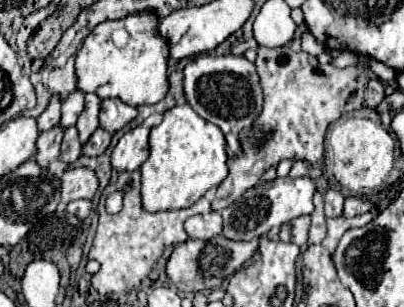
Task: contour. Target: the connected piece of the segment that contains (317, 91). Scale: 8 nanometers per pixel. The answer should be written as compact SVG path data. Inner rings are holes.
M289 45L275 47L275 49L259 47L255 65L265 95L263 113L259 115L257 123L251 129L245 129L241 133L243 155L229 157L227 161L229 175L217 187L215 199L211 201L213 211L221 211L233 205L247 189L251 189L263 177L263 173L271 165L277 165L283 159L293 157L299 161L307 161L311 165L319 163L323 159L323 139L329 123L337 121L347 111L363 107L363 89L369 77L367 77L367 69L361 65L345 67L345 69L337 69L331 63L321 65L317 57L305 51L293 53ZM269 129L273 133L265 143L265 147L255 149L253 139Z

